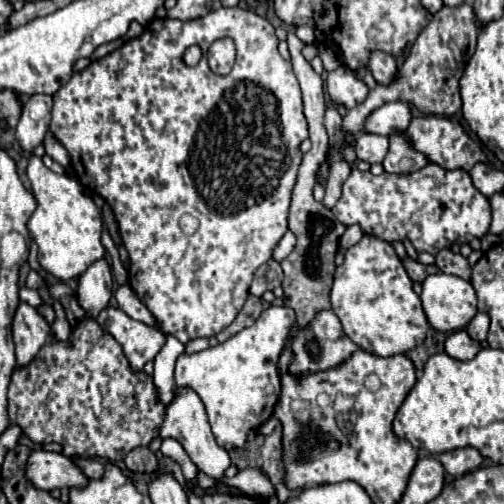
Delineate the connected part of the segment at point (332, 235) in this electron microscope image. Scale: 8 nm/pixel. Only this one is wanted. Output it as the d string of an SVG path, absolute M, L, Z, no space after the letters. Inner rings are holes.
M294 30L288 32L288 48L292 54L294 74L296 74L300 88L302 88L304 116L308 120L308 130L310 130L310 140L312 140L312 148L310 148L310 152L304 154L300 170L298 170L298 180L296 180L296 186L292 192L292 204L290 204L290 216L288 216L288 228L296 236L296 246L294 246L292 254L282 262L284 306L288 306L296 312L296 326L298 326L298 330L302 330L310 324L310 320L320 310L330 310L330 288L332 288L334 270L336 270L334 258L338 252L338 240L344 234L346 226L334 218L330 208L326 208L322 202L316 202L312 196L312 190L318 182L318 170L320 170L322 162L326 160L326 150L328 150L328 136L326 136L326 128L324 128L324 112L326 112L324 82L312 70L310 62L302 56L304 44L296 38Z

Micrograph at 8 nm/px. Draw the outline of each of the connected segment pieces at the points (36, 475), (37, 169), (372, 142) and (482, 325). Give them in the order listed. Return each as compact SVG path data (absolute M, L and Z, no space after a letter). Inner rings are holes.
M42 448L30 452L26 462L26 478L38 490L82 488L88 484L88 478L68 456Z
M38 156L30 158L26 176L38 204L28 220L28 230L32 234L32 240L38 244L38 262L42 270L62 282L82 276L94 260L100 260L104 256L104 246L100 242L100 210L92 198L82 192L82 184L78 180L66 174L54 174Z
M360 134L356 140L356 156L358 160L376 164L382 162L388 152L388 138L378 134Z
M478 312L472 322L466 326L466 332L472 340L478 340L480 344L486 342L486 336L488 336L488 326L490 326L490 318L482 312Z

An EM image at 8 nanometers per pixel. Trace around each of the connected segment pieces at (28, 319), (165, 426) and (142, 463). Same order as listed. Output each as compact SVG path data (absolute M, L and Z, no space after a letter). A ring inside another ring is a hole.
M22 302L14 314L14 344L16 344L16 368L26 368L38 350L50 338L50 326L36 308Z
M178 388L174 390L174 400L166 410L166 418L164 418L162 426L160 426L158 436L160 438L176 438L184 446L190 460L198 466L200 472L204 472L206 476L210 476L214 480L224 478L224 472L230 466L230 456L228 456L228 452L224 448L220 448L216 444L216 438L214 438L214 434L210 430L206 412L202 408L202 400L198 400L198 396L194 396L194 392L190 392L190 388L186 388L186 392L178 392Z
M136 448L126 456L126 466L132 472L154 472L158 468L158 458L150 448Z

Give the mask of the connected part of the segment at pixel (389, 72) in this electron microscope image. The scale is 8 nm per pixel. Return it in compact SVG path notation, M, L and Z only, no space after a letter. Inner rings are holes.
M372 52L372 56L370 56L370 72L374 74L378 84L388 86L396 78L398 66L396 66L396 60L390 54Z

